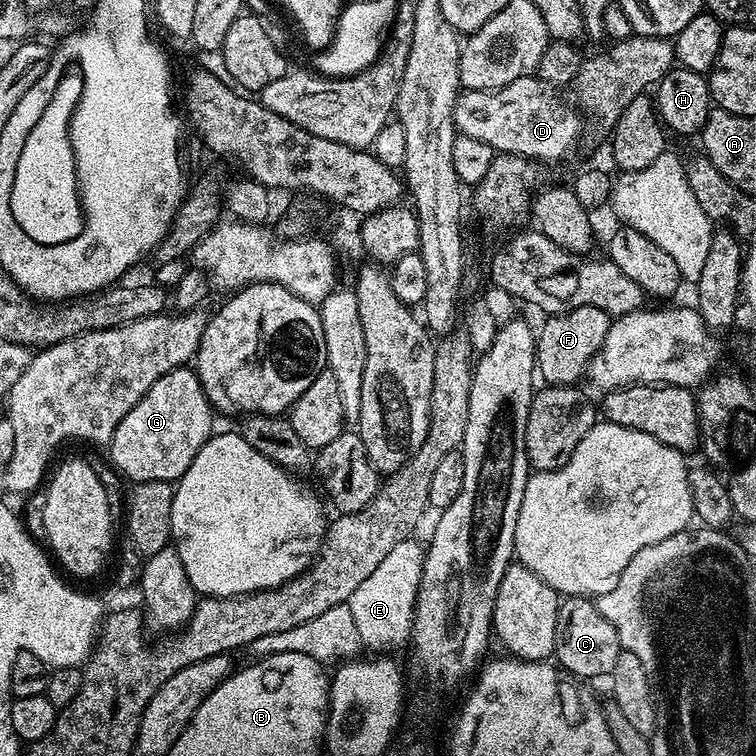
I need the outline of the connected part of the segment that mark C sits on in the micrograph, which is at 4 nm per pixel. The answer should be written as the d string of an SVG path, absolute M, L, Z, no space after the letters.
M587 596L567 597L560 605L560 625L556 631L555 659L565 673L573 677L604 676L614 670L618 662L618 654L622 651L620 639L610 622L602 618L595 603Z

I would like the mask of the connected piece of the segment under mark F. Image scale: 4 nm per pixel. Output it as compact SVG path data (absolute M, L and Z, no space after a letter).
M578 306L569 312L552 314L541 328L538 328L538 339L536 342L536 368L538 376L544 379L545 385L567 384L576 386L585 379L588 371L588 363L592 361L592 355L606 342L606 334L610 330L613 317L606 314L606 310L598 310L598 306Z

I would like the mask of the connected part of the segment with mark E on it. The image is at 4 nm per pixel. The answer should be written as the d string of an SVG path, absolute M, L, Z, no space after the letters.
M409 538L396 543L394 548L390 550L390 553L386 554L386 558L378 564L377 569L354 590L354 593L346 601L360 633L363 645L367 649L369 647L374 649L374 652L392 650L388 648L402 643L405 645L411 637L413 610L416 608L417 592L420 589L425 553L423 545L419 545L415 540L414 538Z

